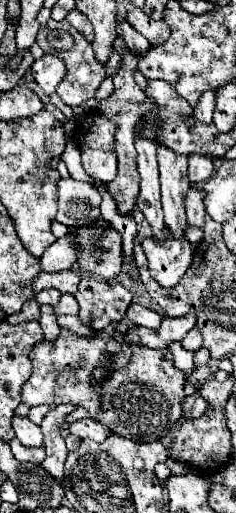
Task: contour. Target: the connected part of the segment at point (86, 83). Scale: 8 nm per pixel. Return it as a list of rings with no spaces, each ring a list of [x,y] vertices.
[[[49,20],[47,26],[41,26],[41,30],[39,30],[39,34],[37,34],[37,44],[39,44],[41,48],[47,48],[47,46],[49,46],[47,40],[45,40],[47,32],[49,32],[49,30],[59,30],[59,28],[67,30],[67,32],[75,38],[75,46],[73,46],[69,52],[59,52],[61,60],[63,60],[65,66],[67,66],[67,74],[65,74],[65,78],[61,80],[61,84],[57,86],[57,94],[59,94],[59,98],[61,98],[65,104],[69,104],[69,106],[79,106],[79,104],[83,104],[85,100],[95,98],[95,94],[97,94],[97,90],[99,90],[99,84],[101,84],[101,82],[105,80],[105,76],[107,76],[107,68],[105,68],[105,64],[97,62],[97,58],[93,58],[93,48],[91,48],[91,44],[83,38],[83,34],[77,34],[77,30],[73,30],[73,26],[69,26],[67,20],[61,20],[61,22]]]

